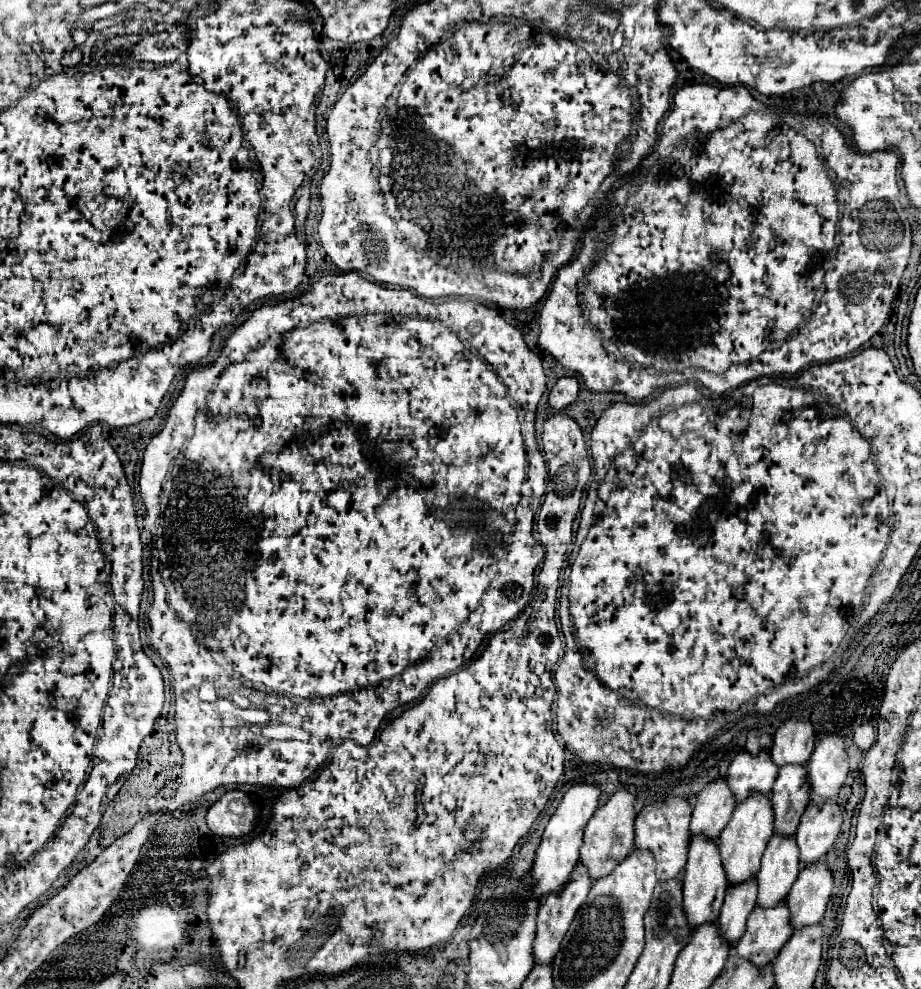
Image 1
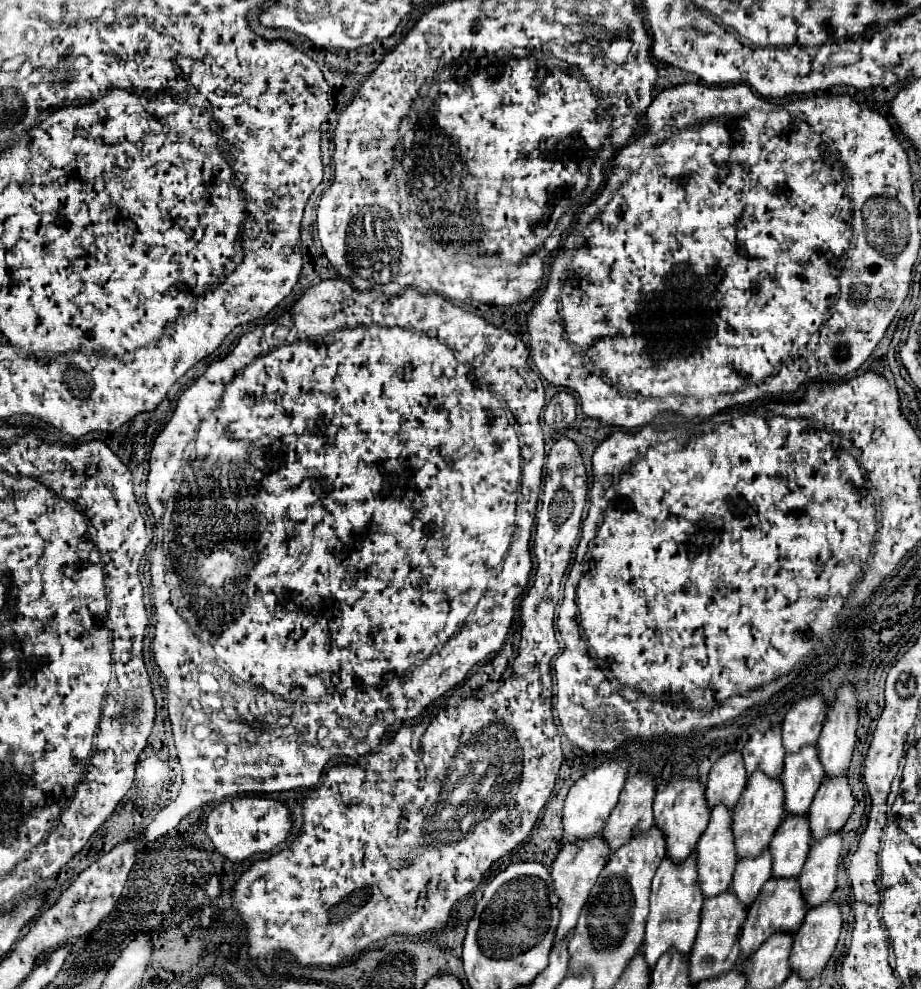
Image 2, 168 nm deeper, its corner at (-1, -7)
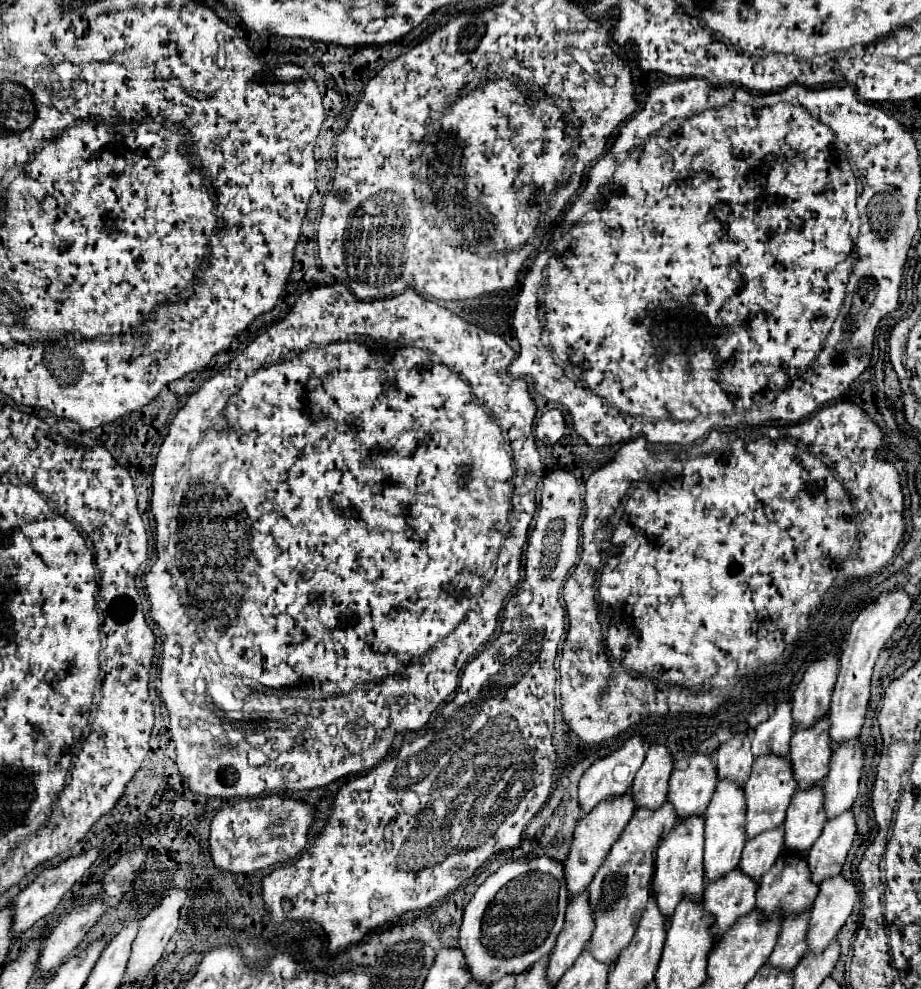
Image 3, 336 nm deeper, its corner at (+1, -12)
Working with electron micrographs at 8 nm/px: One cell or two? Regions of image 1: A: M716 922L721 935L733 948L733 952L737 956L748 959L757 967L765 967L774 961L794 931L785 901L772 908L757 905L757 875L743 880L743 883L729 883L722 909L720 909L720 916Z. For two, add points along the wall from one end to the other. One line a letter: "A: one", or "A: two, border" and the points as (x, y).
A: two, border (757, 906), (747, 915), (743, 934), (735, 942), (733, 949)

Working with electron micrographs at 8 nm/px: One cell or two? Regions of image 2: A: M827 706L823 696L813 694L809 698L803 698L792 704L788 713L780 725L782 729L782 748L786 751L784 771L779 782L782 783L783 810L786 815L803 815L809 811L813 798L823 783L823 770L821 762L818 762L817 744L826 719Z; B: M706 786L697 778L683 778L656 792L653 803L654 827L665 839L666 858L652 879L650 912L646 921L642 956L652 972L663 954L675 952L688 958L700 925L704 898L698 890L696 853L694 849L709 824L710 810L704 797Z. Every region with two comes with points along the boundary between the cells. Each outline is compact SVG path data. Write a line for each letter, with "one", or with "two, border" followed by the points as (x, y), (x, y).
A: two, border (814, 745), (805, 745), (795, 753), (786, 754)
B: two, border (694, 852), (679, 865), (675, 865), (666, 858)

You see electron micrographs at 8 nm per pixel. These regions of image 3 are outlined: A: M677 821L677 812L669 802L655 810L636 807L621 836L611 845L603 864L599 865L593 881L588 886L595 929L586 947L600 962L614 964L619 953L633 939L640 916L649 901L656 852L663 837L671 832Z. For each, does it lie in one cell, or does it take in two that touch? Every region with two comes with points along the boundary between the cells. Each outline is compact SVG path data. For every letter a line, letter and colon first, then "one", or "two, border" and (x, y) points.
A: one

